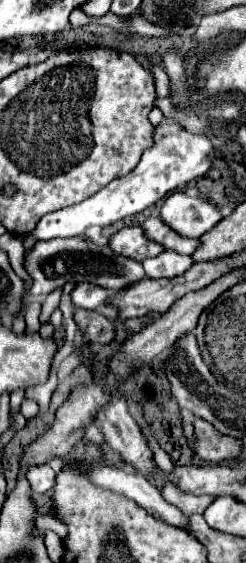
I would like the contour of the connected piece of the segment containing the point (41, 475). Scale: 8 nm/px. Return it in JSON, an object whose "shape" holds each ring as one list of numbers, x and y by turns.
{"shape":[[35,465,27,471,33,493,47,493,55,487,55,471,49,465]]}

